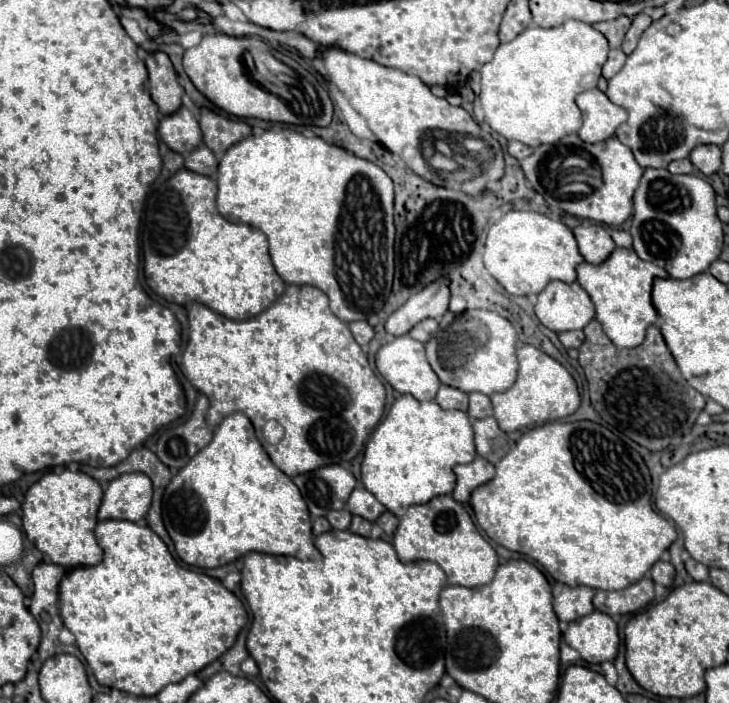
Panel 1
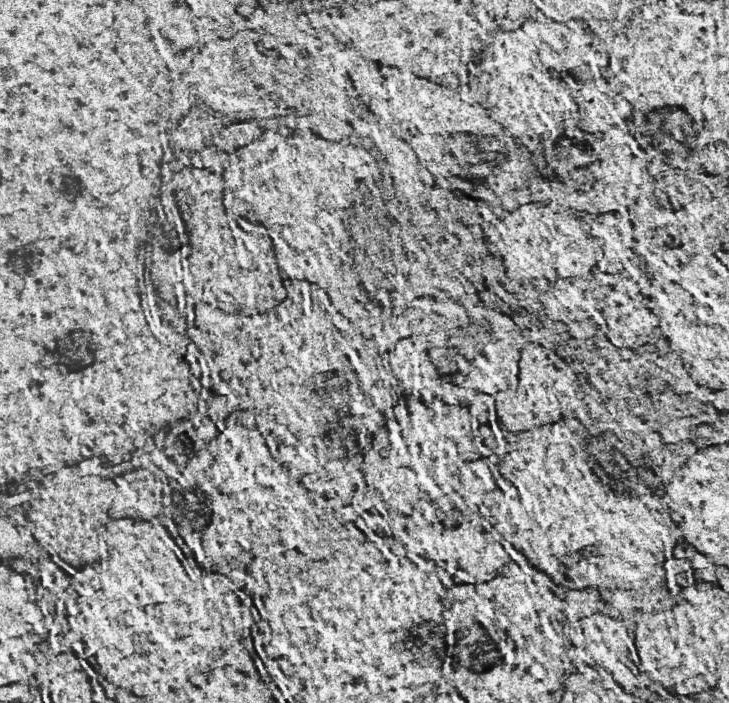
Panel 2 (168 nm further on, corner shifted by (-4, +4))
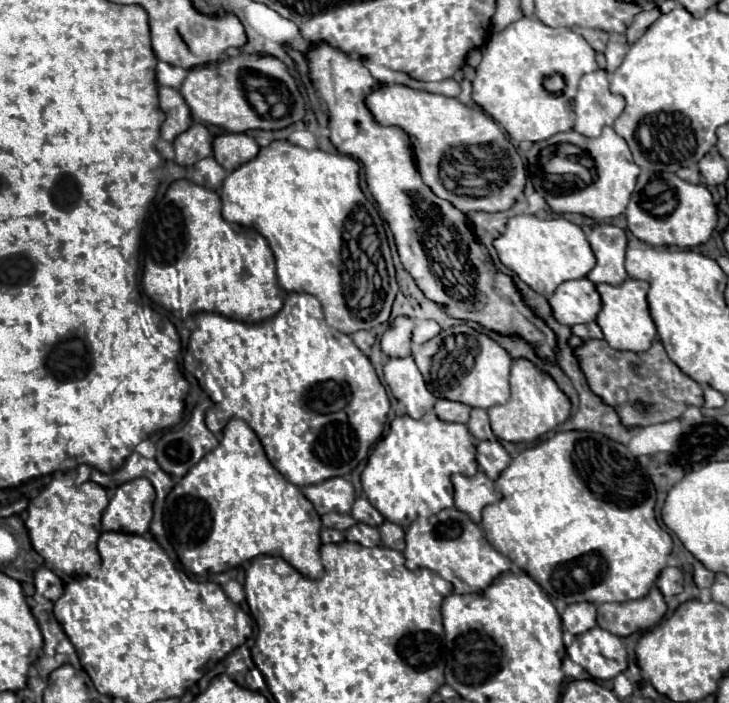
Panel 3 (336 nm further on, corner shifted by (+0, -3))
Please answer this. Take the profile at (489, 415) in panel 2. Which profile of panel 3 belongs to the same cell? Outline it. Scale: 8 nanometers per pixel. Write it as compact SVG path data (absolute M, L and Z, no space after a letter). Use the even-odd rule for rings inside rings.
M472 409L468 429L480 441L486 441L486 439L488 441L494 441L496 439L494 433L492 433L492 429L490 429L490 421L488 421L488 415L486 415L484 409Z

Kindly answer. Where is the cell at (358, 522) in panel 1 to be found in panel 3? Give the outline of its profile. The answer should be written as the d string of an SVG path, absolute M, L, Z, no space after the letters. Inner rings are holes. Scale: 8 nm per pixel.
M356 523L346 531L346 539L360 543L364 547L378 547L380 545L380 533L376 527L370 527L366 523Z

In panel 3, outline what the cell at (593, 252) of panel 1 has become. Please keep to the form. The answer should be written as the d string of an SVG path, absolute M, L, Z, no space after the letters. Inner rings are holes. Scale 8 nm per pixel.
M596 225L588 235L588 243L596 257L596 265L588 273L588 279L596 285L624 283L628 277L624 269L626 233L614 225Z

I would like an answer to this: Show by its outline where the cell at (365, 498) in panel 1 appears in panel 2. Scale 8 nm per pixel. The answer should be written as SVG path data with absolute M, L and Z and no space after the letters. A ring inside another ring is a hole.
M360 484L354 492L354 498L352 498L352 506L362 514L362 512L368 512L368 514L374 514L374 516L384 516L390 508L386 502L382 502L378 496L374 496L366 484Z

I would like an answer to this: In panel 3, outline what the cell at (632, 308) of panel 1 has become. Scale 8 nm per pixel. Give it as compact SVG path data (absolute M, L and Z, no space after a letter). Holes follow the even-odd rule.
M626 279L622 285L598 285L598 293L602 297L602 311L596 317L596 323L600 325L606 343L612 349L618 351L648 351L652 341L656 339L656 325L648 311L648 283Z

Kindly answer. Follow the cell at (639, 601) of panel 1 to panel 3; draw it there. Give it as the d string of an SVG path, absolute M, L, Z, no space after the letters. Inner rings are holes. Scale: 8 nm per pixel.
M658 587L636 601L598 605L598 627L616 637L628 637L638 631L648 631L660 623L666 613L666 601Z

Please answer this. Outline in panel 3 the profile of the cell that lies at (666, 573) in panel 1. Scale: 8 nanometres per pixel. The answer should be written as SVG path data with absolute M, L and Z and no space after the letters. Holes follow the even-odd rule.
M666 567L660 573L660 577L656 581L656 587L662 591L664 597L682 593L682 571L678 567Z

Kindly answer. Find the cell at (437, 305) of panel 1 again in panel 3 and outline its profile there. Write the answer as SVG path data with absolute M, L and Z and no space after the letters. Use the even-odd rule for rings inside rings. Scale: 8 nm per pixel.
M398 317L392 321L388 331L382 335L382 351L388 357L408 357L410 355L410 337L414 323L406 317Z

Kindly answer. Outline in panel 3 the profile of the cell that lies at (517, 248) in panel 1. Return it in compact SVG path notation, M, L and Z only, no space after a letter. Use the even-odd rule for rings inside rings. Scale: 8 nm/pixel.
M552 214L549 218L536 215L510 217L506 231L494 239L494 247L500 261L544 297L550 297L564 281L584 279L596 263L584 231L557 214Z

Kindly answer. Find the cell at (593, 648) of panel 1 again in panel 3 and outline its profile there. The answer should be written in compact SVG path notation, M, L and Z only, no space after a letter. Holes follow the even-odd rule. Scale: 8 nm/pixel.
M600 627L576 635L568 647L568 657L582 665L592 679L602 681L614 679L628 667L628 653L622 639Z

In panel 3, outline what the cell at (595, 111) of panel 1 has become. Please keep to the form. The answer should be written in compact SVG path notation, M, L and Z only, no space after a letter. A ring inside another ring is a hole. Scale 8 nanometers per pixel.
M596 69L592 73L586 73L580 79L578 95L574 97L574 113L576 113L574 131L582 133L584 137L598 137L602 127L612 125L620 117L622 111L624 111L624 97L610 93L610 89L608 89L608 71L606 69Z

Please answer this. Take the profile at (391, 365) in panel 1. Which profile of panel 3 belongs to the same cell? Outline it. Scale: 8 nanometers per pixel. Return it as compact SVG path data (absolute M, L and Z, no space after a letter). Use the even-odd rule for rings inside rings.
M412 357L388 359L384 365L384 379L392 395L406 407L406 413L412 419L420 419L432 411L436 397L428 391Z

